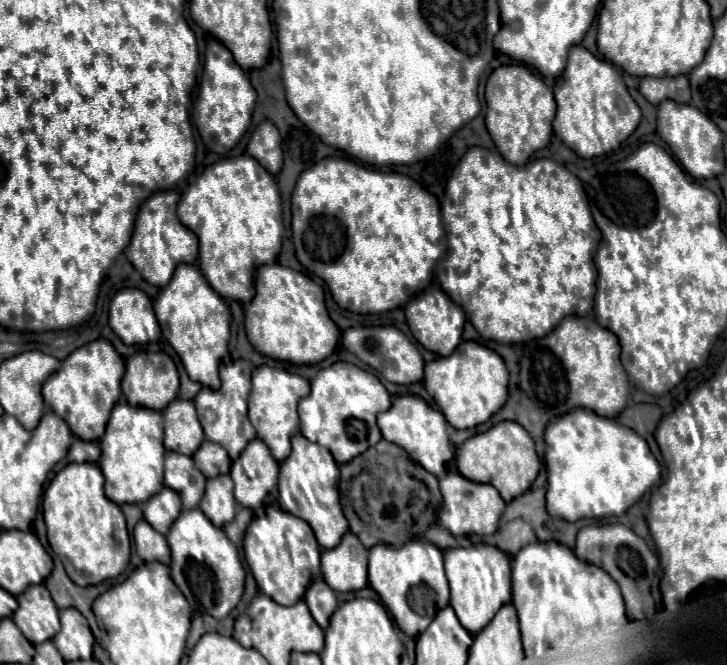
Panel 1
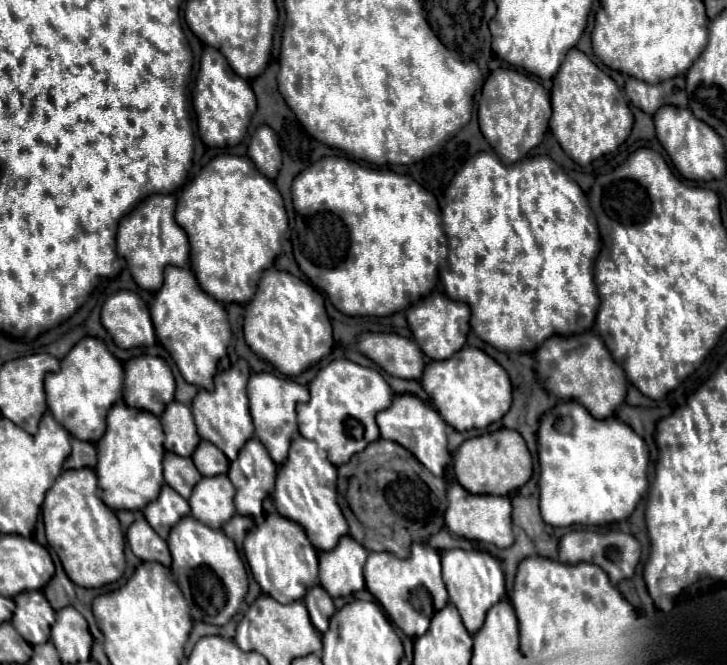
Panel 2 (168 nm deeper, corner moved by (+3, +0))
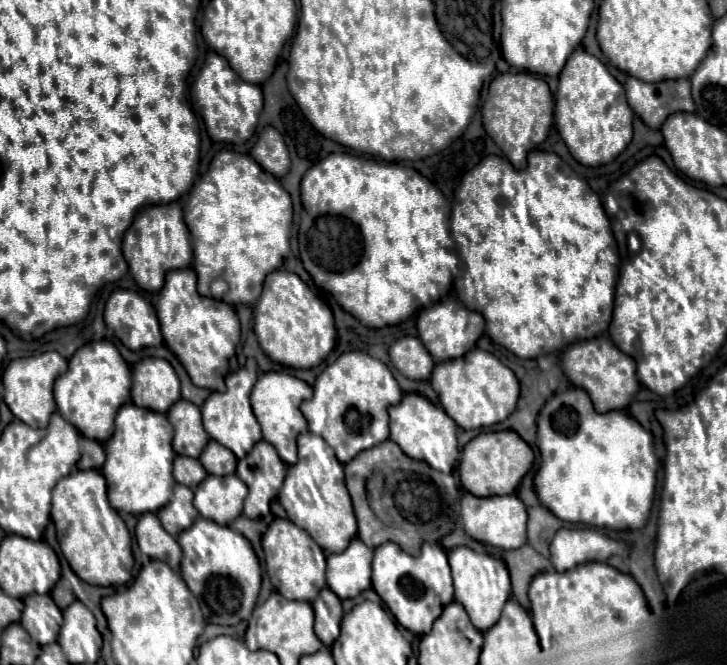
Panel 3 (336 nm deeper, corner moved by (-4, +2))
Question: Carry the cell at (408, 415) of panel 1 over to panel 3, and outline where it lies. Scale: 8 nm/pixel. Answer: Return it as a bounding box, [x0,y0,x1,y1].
[388,393,458,473]

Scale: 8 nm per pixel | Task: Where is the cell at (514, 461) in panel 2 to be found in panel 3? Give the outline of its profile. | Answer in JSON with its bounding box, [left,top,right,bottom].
[460,431,534,495]

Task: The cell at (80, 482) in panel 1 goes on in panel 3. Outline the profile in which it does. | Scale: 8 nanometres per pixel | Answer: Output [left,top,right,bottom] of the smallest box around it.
[52,469,132,585]

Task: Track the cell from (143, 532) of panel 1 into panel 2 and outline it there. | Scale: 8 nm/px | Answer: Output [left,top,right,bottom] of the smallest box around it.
[127,515,171,567]

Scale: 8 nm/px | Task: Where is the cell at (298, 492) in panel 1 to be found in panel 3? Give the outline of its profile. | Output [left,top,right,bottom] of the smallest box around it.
[278,435,356,553]

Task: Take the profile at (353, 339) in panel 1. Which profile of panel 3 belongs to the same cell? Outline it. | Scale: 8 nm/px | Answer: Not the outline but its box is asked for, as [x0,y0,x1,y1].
[388,337,434,379]

